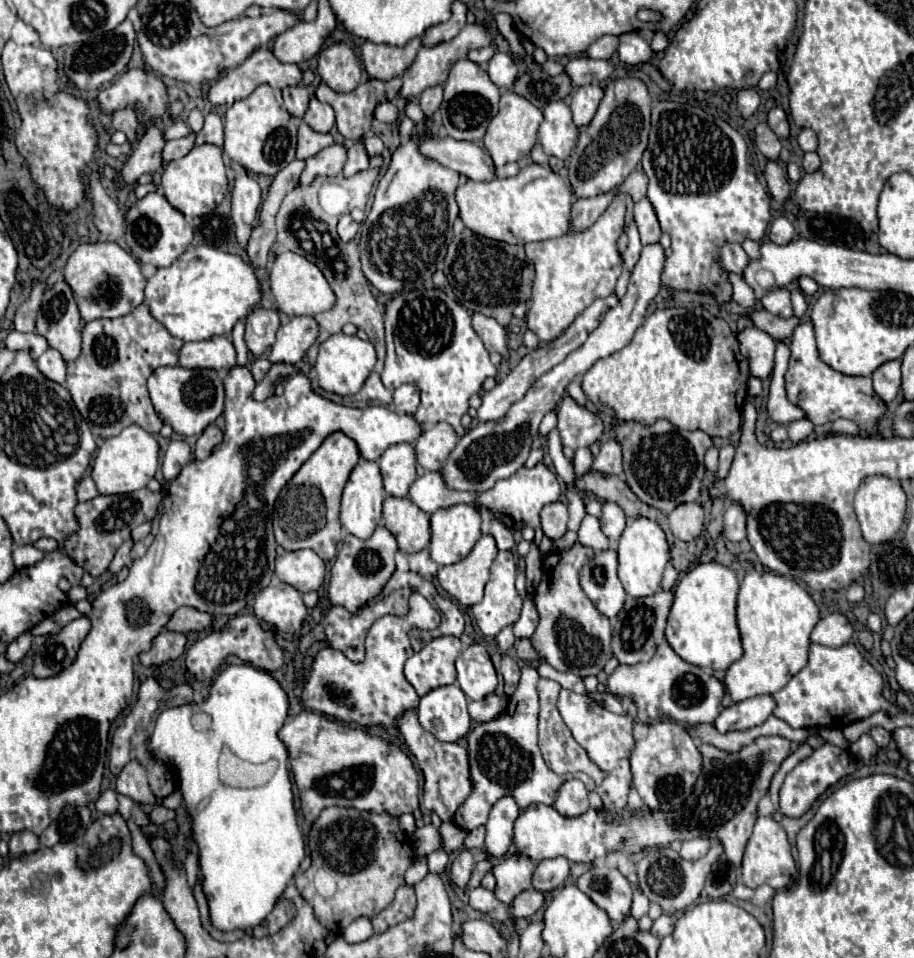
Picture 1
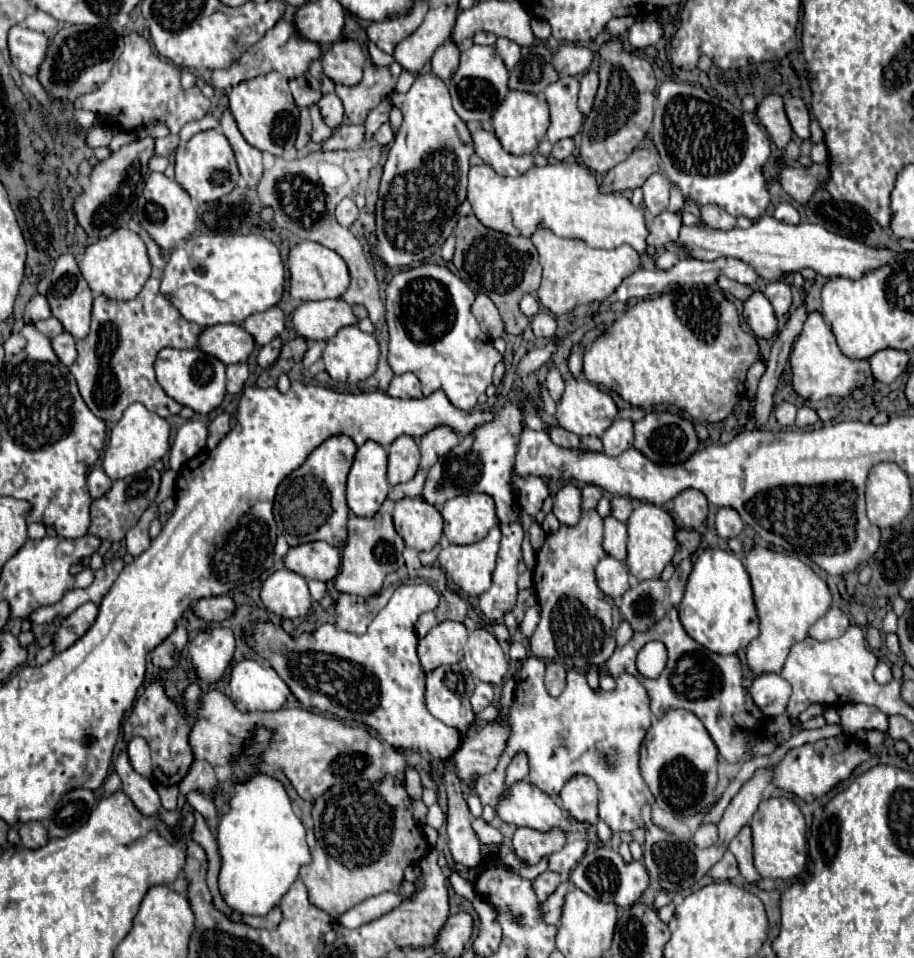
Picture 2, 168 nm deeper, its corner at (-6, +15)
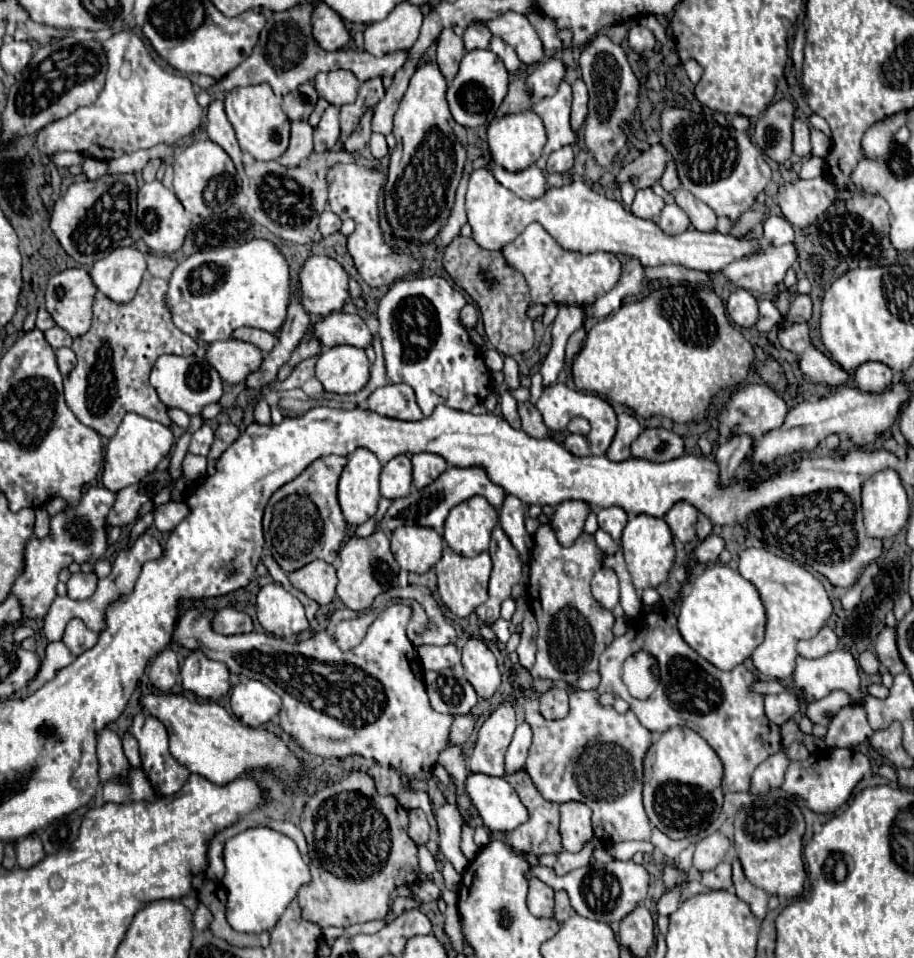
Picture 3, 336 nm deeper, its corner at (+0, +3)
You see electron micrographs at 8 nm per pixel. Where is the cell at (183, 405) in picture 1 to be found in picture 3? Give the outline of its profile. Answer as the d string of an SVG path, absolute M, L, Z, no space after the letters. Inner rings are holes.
M161 355L153 365L151 385L157 391L159 399L167 407L181 409L187 415L201 415L205 405L217 403L221 399L221 377L219 377L219 373L205 359L199 359L195 355L191 355L191 357Z

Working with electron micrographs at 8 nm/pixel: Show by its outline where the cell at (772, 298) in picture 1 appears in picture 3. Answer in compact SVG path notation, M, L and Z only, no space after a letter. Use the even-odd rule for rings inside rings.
M763 299L763 301L759 301L759 321L757 321L755 327L757 327L759 331L767 333L767 331L771 331L775 325L779 325L779 321L781 321L781 313L779 313L775 301L773 301L773 299Z

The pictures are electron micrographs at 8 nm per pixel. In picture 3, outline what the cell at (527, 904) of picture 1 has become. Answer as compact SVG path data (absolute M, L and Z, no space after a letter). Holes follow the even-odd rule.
M531 877L529 897L527 897L529 911L535 917L551 917L553 915L553 895L555 891L549 885L543 885L543 881L539 881L537 877Z

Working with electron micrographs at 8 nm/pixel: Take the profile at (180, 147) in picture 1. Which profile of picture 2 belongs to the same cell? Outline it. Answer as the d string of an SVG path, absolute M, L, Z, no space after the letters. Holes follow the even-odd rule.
M167 135L163 139L155 139L155 155L167 157L177 145L179 145L179 137L177 135Z

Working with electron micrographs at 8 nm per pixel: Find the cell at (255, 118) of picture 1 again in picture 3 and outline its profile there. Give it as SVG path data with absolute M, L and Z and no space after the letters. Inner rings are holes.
M269 85L237 87L229 91L225 95L225 113L237 133L239 147L251 153L257 161L277 161L287 151L291 121L283 113L279 99Z

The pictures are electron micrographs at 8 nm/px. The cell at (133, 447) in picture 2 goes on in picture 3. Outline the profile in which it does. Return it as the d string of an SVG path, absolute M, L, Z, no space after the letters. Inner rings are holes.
M127 413L117 429L117 433L109 439L107 451L105 451L105 465L103 465L103 485L109 491L119 491L127 485L139 483L143 477L151 475L157 467L157 463L167 457L175 443L175 437L169 427L145 419L137 413Z

